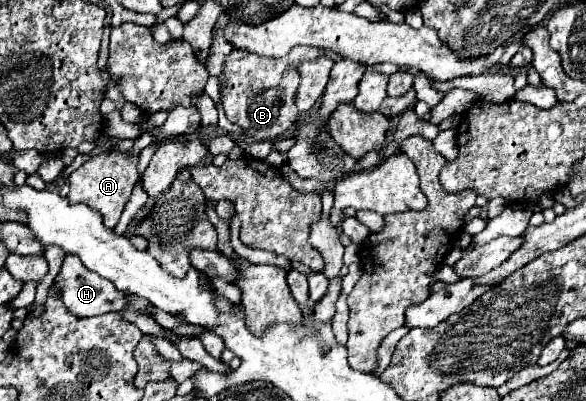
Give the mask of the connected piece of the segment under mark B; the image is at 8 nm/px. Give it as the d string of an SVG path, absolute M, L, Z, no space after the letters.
M295 47L291 49L289 55L275 59L275 57L261 57L255 53L247 53L241 49L235 49L227 61L225 61L225 71L219 77L219 87L221 87L221 103L225 109L225 115L231 123L235 123L237 127L243 129L245 137L249 137L251 141L275 141L279 135L283 135L297 119L297 105L295 105L295 91L299 85L299 77L297 77L297 65L303 61L311 61L317 59L321 53L321 49L315 47Z

